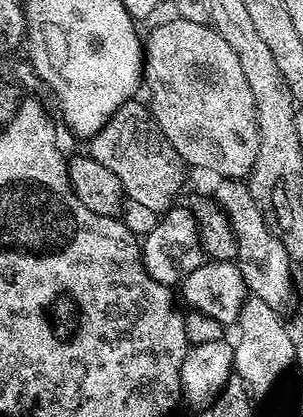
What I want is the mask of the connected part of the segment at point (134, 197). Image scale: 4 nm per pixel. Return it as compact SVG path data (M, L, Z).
M131 99L110 117L107 124L100 129L93 138L90 138L89 155L97 160L106 169L110 169L115 174L123 187L124 196L137 203L139 206L149 210L164 213L174 206L175 197L183 187L185 181L186 160L178 149L164 136L162 130L153 119L150 108L138 99Z

